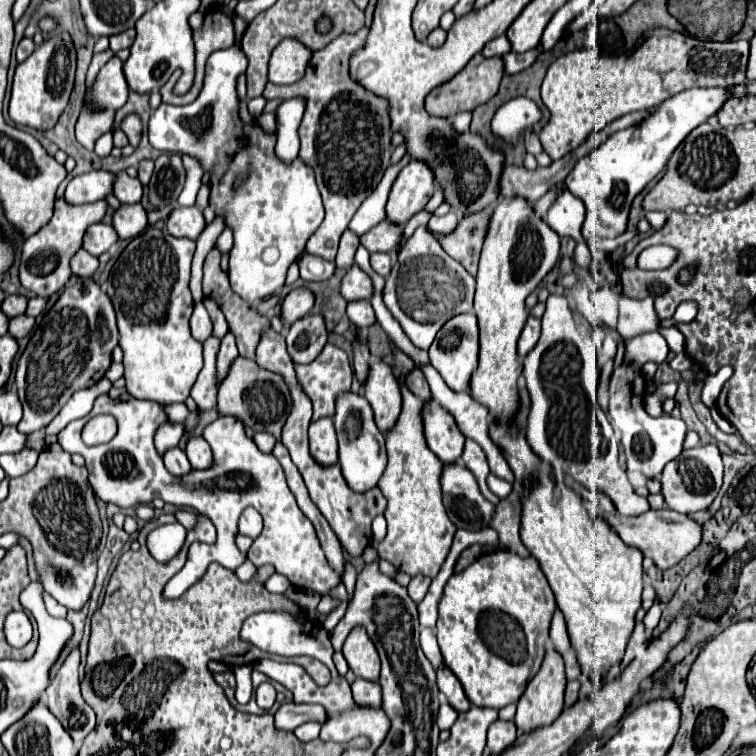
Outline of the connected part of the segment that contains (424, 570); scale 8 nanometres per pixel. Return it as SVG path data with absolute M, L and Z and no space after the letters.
M402 384L402 414L396 426L386 434L386 450L388 450L388 468L382 476L382 492L388 500L386 520L388 534L384 540L374 542L378 556L388 560L398 572L406 572L408 576L428 576L436 578L440 566L444 564L448 550L452 548L452 538L456 534L456 526L446 514L442 504L440 490L440 470L442 462L428 450L422 432L422 416L420 416L420 400L414 398Z

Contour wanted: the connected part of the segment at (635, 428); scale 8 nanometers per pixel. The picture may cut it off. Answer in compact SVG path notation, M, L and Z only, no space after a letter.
M648 332L648 334L634 336L626 342L624 360L622 360L620 366L614 368L614 372L610 376L610 384L608 384L608 396L610 396L608 412L610 412L610 418L612 418L612 426L616 430L620 430L624 452L626 452L626 458L628 458L628 470L630 472L642 472L648 478L658 478L660 472L664 470L664 466L670 460L674 460L676 456L680 456L684 436L686 436L684 420L672 418L672 416L657 418L664 415L661 401L675 396L678 388L677 382L662 384L654 394L647 394L644 399L646 382L644 382L640 368L646 362L662 364L662 362L666 362L668 354L670 354L670 348L666 344L666 340L662 338L662 334Z

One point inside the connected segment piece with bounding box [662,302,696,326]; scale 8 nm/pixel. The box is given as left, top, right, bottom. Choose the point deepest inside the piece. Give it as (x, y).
(686, 311)

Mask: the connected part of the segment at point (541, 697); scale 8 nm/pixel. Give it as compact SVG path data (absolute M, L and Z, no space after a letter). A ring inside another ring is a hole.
M548 646L544 662L542 662L538 674L528 682L528 698L522 696L516 704L516 718L514 718L514 722L516 722L517 731L523 734L528 733L528 730L532 730L532 728L552 724L560 716L560 712L562 712L564 688L566 688L564 658L556 652L554 646ZM522 700L524 700L524 704L522 704Z

